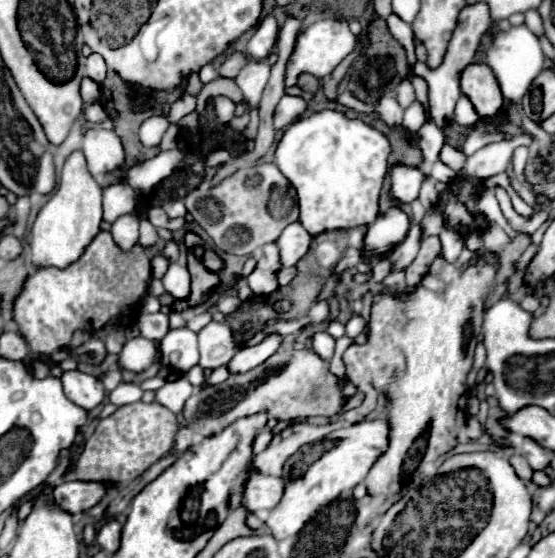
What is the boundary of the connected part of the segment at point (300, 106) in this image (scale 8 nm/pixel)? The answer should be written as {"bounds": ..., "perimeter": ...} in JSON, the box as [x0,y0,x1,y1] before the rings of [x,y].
{"bounds":[275,96,307,128],"perimeter":[[[283,96],[275,108],[275,128],[287,128],[297,120],[301,114],[305,114],[307,102],[301,96]]]}

